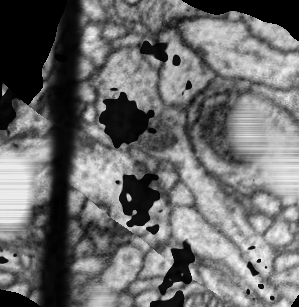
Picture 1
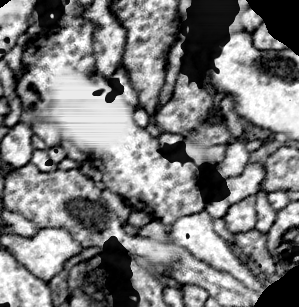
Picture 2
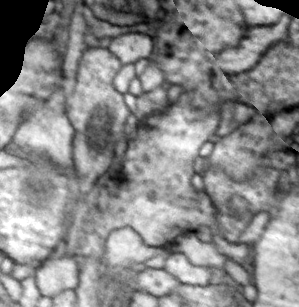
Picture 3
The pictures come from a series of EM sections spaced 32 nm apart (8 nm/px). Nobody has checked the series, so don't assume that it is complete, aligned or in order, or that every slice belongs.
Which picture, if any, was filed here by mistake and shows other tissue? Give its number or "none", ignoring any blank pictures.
none

